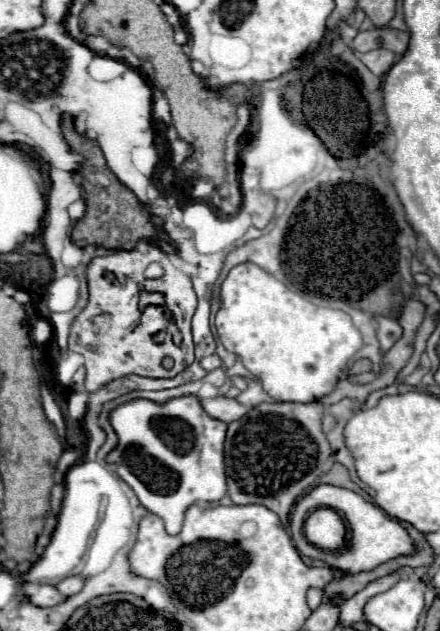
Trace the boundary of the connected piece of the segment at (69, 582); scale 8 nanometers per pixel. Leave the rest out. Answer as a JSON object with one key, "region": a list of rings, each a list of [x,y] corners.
{"region":[[[73,575],[73,577],[63,579],[63,581],[57,585],[57,589],[59,589],[63,595],[71,597],[71,595],[75,595],[77,591],[81,591],[83,585],[85,585],[85,579],[83,579],[81,575]]]}

